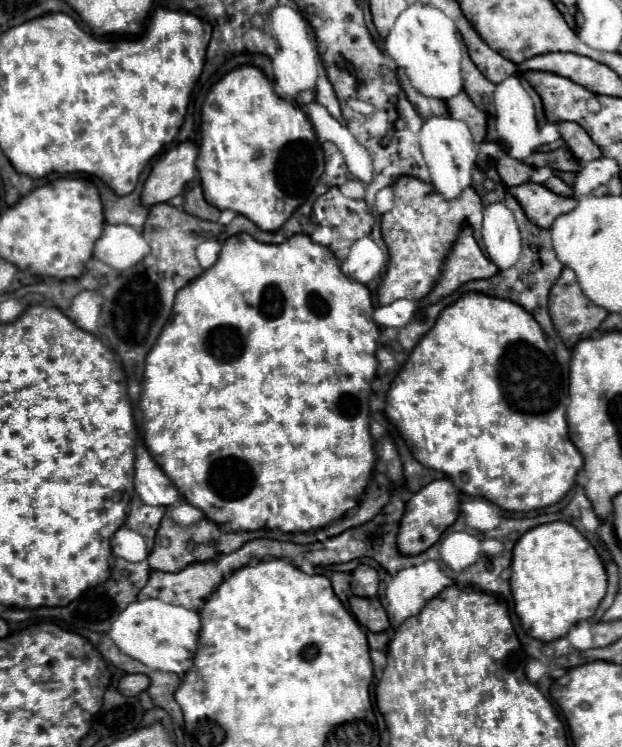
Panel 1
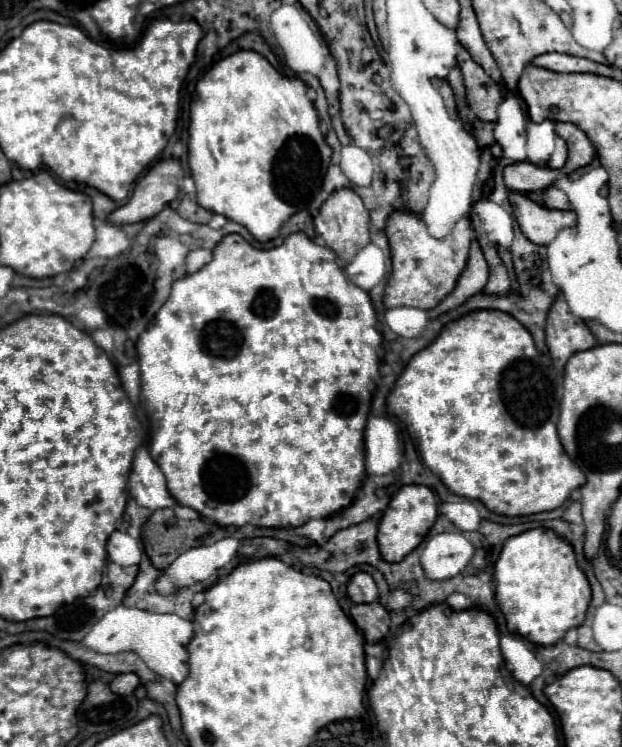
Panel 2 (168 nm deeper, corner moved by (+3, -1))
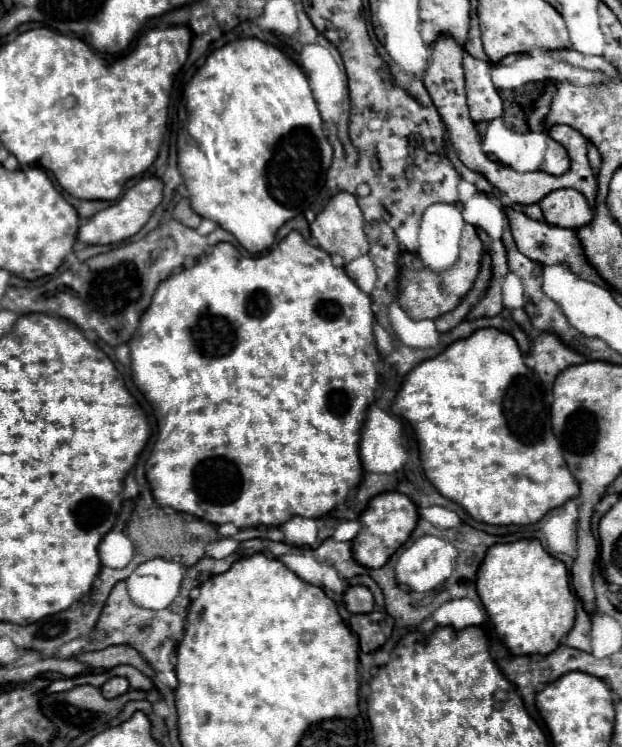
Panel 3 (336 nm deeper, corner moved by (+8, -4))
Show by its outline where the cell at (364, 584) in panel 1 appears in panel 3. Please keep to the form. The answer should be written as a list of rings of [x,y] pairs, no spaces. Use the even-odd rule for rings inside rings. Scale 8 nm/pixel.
[[[348,587],[344,593],[344,603],[350,613],[370,613],[374,609],[374,599],[368,587]]]

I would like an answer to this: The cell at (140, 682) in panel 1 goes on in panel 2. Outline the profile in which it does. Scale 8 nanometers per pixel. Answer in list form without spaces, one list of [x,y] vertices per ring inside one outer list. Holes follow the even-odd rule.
[[[117,674],[109,686],[117,696],[129,696],[139,686],[139,676],[137,674]]]

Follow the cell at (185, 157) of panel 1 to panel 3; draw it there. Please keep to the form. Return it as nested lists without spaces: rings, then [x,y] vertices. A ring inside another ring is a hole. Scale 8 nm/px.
[[[148,177],[138,181],[136,185],[132,185],[122,199],[118,199],[114,205],[98,211],[94,217],[90,217],[84,225],[80,225],[78,229],[78,241],[80,243],[88,243],[88,245],[110,245],[110,243],[120,243],[132,235],[136,235],[146,221],[150,219],[152,211],[160,205],[162,201],[162,181],[156,177]]]

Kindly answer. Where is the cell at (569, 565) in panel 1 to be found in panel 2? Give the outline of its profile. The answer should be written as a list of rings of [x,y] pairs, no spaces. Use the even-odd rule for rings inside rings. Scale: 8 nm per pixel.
[[[533,528],[511,536],[495,564],[497,602],[513,634],[541,646],[559,642],[569,628],[581,626],[591,602],[591,586],[577,566],[573,546],[551,528]]]

